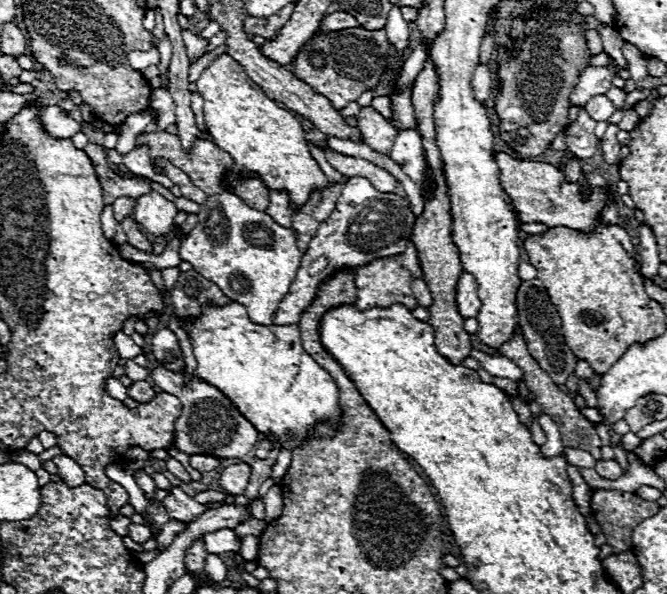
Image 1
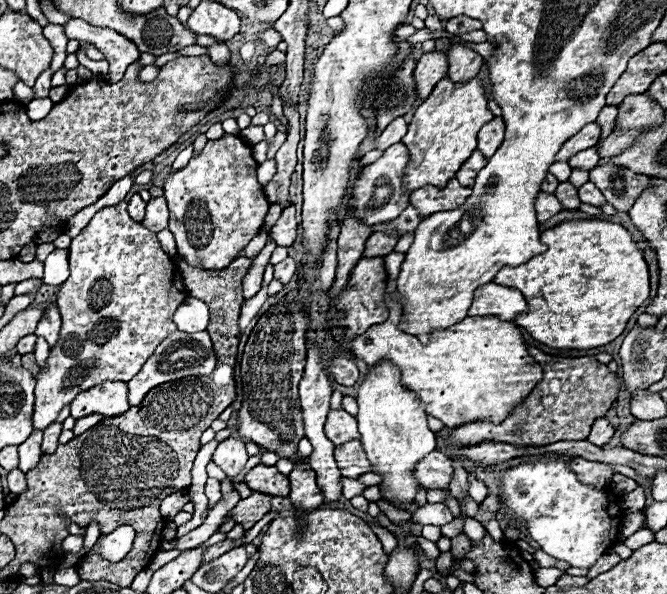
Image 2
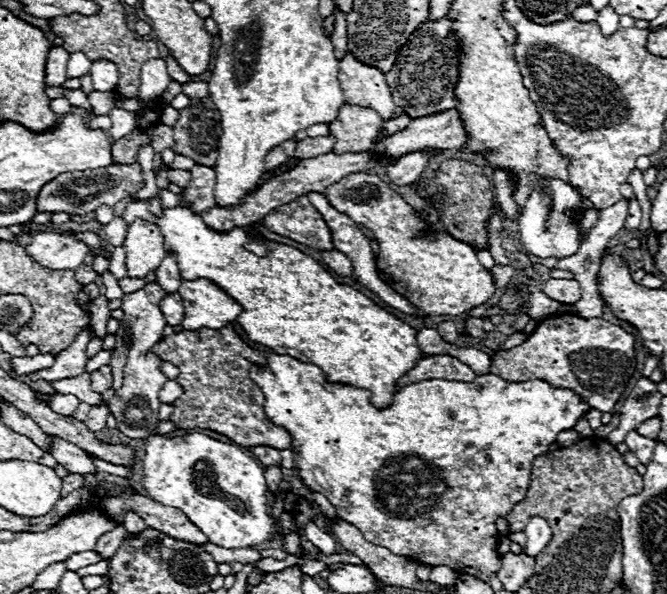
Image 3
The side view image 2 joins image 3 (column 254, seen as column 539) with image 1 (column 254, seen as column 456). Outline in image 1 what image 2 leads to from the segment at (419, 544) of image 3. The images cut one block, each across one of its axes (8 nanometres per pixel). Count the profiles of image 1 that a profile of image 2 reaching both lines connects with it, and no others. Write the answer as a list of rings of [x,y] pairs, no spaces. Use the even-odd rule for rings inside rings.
[[[230,302],[222,308],[210,308],[206,306],[202,310],[202,316],[190,324],[184,326],[190,334],[194,356],[196,356],[196,376],[202,380],[210,380],[210,384],[222,388],[230,400],[238,406],[238,410],[258,428],[260,432],[272,434],[280,440],[282,448],[294,450],[308,442],[308,430],[316,424],[314,436],[336,436],[340,420],[342,420],[342,408],[338,402],[338,386],[334,378],[320,368],[308,352],[302,348],[300,342],[300,328],[290,326],[260,326],[254,324],[248,318],[248,312],[242,304]]]

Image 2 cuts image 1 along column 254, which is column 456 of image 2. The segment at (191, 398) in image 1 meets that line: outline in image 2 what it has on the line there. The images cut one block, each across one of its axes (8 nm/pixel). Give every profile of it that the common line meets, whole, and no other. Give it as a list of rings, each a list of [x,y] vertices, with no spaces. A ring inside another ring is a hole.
[[[530,348],[530,354],[544,370],[542,382],[532,394],[512,410],[502,424],[472,422],[450,430],[446,444],[464,446],[478,444],[480,440],[496,440],[520,446],[544,446],[560,440],[584,440],[590,434],[592,424],[602,418],[618,396],[618,376],[610,374],[606,364],[600,364],[594,356],[582,358],[554,358],[538,348]]]

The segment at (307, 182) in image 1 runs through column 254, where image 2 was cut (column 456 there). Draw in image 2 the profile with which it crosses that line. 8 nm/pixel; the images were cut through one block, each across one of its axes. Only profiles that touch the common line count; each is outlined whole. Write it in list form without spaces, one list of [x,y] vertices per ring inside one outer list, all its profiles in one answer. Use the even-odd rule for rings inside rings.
[[[450,78],[440,80],[428,100],[416,108],[414,118],[408,124],[408,132],[402,138],[402,144],[410,152],[410,164],[402,178],[404,192],[412,194],[424,186],[444,188],[452,178],[456,178],[464,160],[468,160],[468,156],[476,150],[476,136],[480,128],[492,118],[486,90],[478,78],[472,78],[466,84],[456,84]]]

